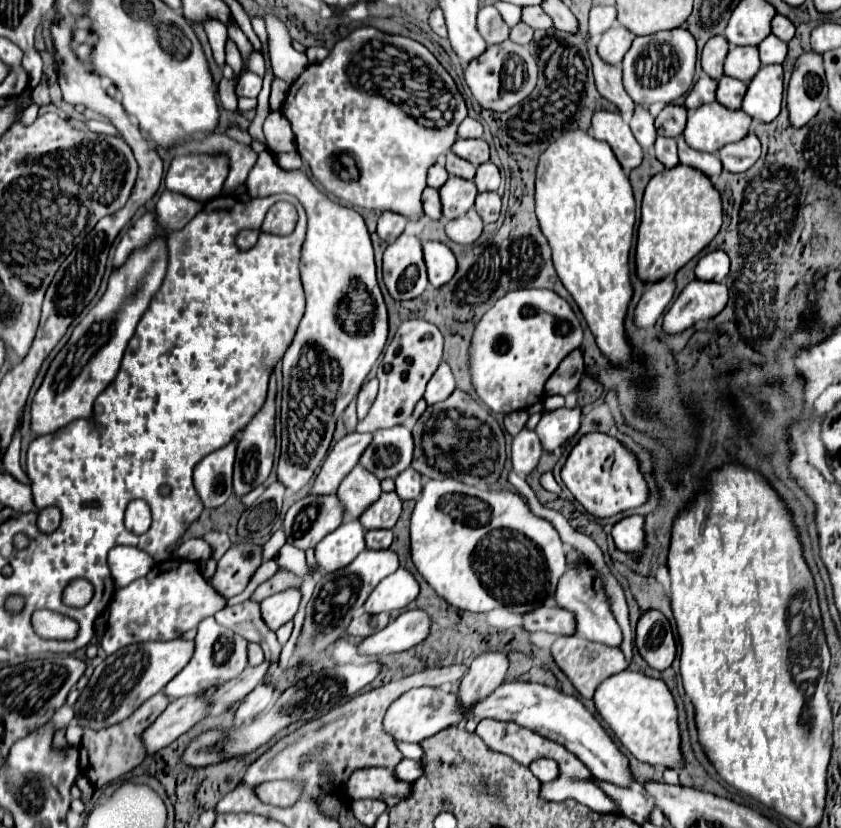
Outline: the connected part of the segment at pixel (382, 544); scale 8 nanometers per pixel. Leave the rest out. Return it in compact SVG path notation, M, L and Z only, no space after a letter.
M367 530L365 532L365 542L367 542L367 548L371 550L381 550L381 548L389 548L391 542L393 542L393 532L391 530Z

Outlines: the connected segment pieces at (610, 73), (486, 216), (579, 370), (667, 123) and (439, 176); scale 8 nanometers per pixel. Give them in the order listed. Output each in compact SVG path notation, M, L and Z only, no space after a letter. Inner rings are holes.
M587 38L587 50L589 50L591 64L593 64L593 74L595 74L595 84L597 84L599 94L603 98L607 98L609 102L613 102L621 110L623 118L629 120L631 114L633 114L633 110L635 110L635 104L629 98L629 94L625 92L625 88L623 88L621 68L613 66L613 64L607 64L605 60L601 60L599 54L597 54L595 44L589 42L589 38Z
M481 192L475 200L475 210L483 222L495 222L501 210L501 196L497 192Z
M573 350L573 354L569 354L569 358L565 358L561 362L561 366L547 380L545 394L547 396L553 396L553 394L565 396L565 394L569 394L571 390L577 388L583 374L585 374L583 354L579 350Z
M669 104L661 110L661 114L657 116L657 130L663 132L665 136L671 136L671 138L677 138L683 130L685 130L685 124L687 124L687 108L685 106L675 106L675 104Z
M433 164L433 166L429 168L429 174L427 174L427 186L431 186L431 188L441 188L441 184L447 182L447 178L449 178L447 170L445 170L441 164Z

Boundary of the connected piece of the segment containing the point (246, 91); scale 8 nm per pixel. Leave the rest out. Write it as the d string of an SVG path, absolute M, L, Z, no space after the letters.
M247 72L247 74L243 74L241 76L241 80L239 80L239 84L237 84L237 96L241 98L241 96L247 96L247 98L257 98L259 96L259 92L261 92L261 86L263 86L263 80L257 76L257 74L253 74L253 72Z

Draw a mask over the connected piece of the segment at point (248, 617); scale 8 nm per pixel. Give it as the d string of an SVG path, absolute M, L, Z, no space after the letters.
M245 600L241 604L227 606L215 614L215 620L227 626L229 630L241 634L243 638L261 644L265 658L273 658L273 660L279 658L281 644L277 642L275 632L261 618L261 602Z

